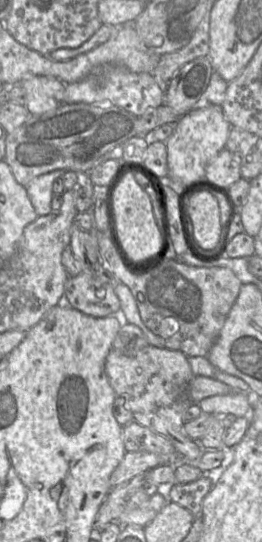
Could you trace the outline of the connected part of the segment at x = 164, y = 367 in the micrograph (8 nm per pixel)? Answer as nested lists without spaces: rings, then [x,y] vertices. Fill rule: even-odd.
[[[148,345],[137,353],[124,354],[111,349],[105,361],[106,374],[116,396],[123,397],[134,421],[167,438],[177,454],[195,464],[204,450],[199,441],[189,438],[184,430],[184,414],[193,404],[189,384],[194,374],[188,356],[180,351]]]

